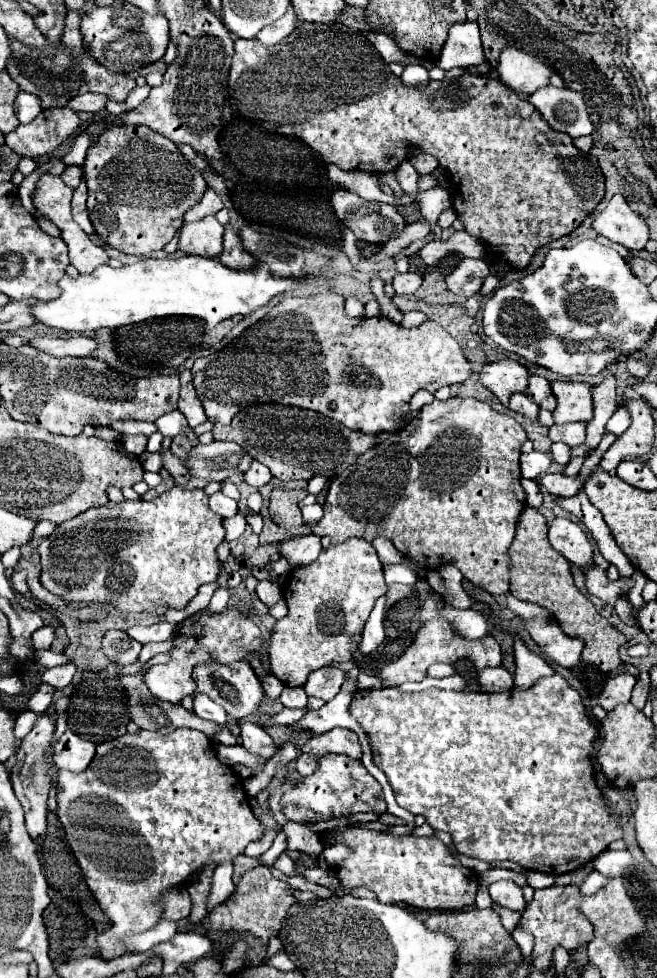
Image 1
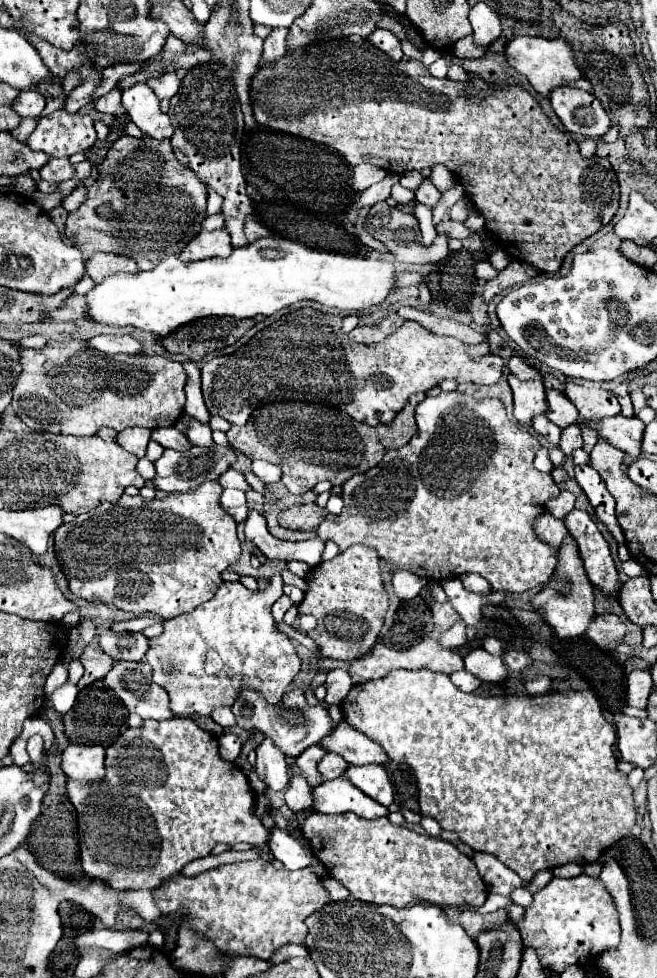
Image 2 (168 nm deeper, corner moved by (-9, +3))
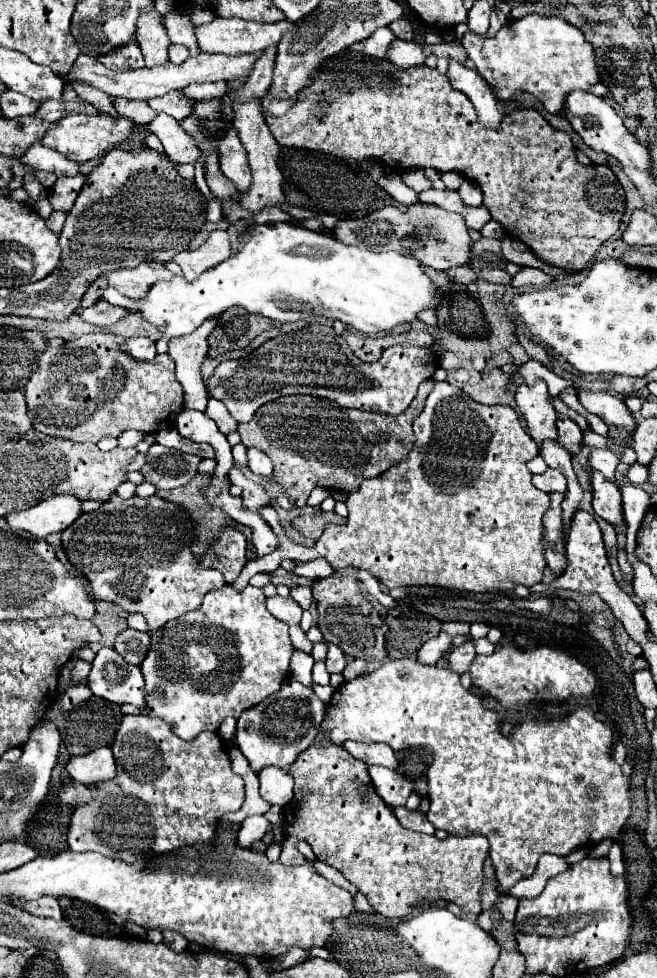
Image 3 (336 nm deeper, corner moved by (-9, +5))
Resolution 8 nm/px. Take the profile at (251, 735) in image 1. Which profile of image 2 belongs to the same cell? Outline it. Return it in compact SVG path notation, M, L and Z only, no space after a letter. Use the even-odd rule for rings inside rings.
M265 737L257 745L255 753L257 753L257 763L255 763L257 775L267 783L269 789L283 791L289 781L285 755L273 747L273 741L269 741L269 737Z

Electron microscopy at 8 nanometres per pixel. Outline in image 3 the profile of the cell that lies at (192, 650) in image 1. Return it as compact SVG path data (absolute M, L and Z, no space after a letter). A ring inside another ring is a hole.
M225 585L221 589L213 589L205 595L203 603L199 609L191 611L191 613L185 613L181 615L179 619L173 619L169 621L165 627L161 627L159 631L151 633L151 649L145 657L145 661L141 663L141 671L143 671L143 677L145 677L145 709L143 713L149 715L149 717L159 717L163 719L165 723L169 723L169 727L185 741L193 741L201 731L217 731L221 721L225 717L239 717L245 709L251 709L255 705L259 705L263 699L267 699L271 693L279 691L281 683L287 679L287 673L289 673L289 659L291 659L291 653L293 653L293 645L291 645L291 639L289 639L289 633L287 633L287 625L281 623L279 619L275 619L267 607L265 607L265 595L261 589L257 587L247 587L243 591L237 591L233 585Z

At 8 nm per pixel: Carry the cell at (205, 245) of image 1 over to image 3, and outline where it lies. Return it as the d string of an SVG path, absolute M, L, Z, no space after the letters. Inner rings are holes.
M213 231L205 245L195 251L181 251L173 257L175 263L181 265L183 277L187 281L197 279L197 275L209 271L213 265L223 263L231 255L229 235L225 231Z

